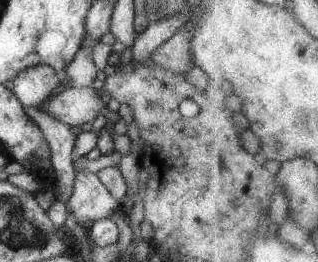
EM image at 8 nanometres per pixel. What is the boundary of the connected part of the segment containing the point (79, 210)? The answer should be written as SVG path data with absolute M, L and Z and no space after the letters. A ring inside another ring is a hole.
M75 173L74 190L64 206L77 225L87 229L93 222L122 211L122 203L107 191L97 174Z

